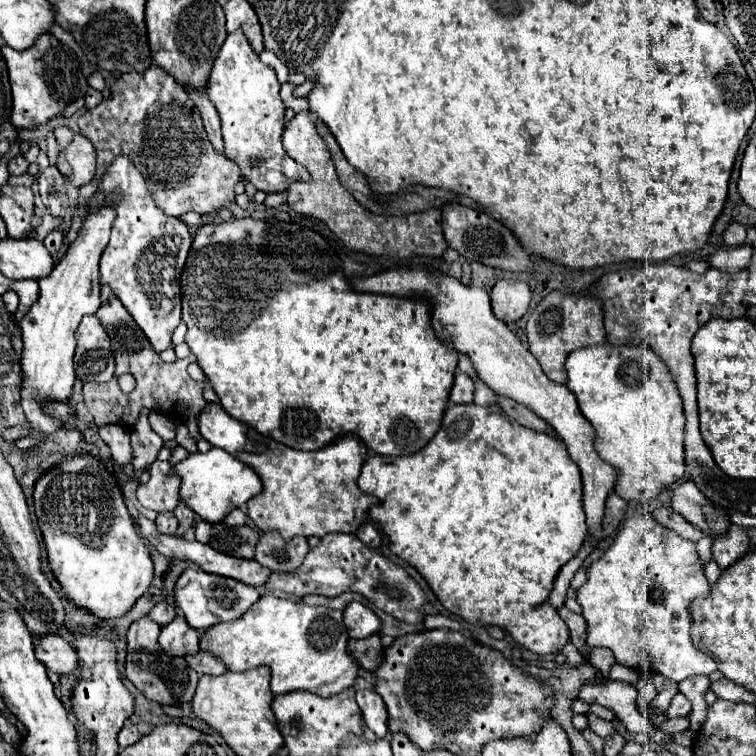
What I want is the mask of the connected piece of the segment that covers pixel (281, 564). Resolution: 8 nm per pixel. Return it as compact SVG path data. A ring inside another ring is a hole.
M261 532L255 560L275 572L293 572L299 564L303 564L307 552L307 538L293 538L287 542L279 536L279 532Z

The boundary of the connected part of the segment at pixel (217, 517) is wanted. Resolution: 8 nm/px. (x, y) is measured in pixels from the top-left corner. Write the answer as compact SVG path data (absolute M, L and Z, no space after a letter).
M211 448L205 454L201 452L189 454L187 460L181 460L171 468L171 474L181 478L179 484L181 502L209 524L221 522L233 508L241 508L247 500L261 492L261 480L255 474L255 470L251 470L247 464L239 462L235 456L219 448Z

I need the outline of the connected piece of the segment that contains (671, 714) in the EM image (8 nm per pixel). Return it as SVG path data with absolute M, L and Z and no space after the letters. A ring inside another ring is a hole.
M675 694L675 698L671 700L671 704L669 704L669 708L663 712L663 716L667 718L667 720L673 720L673 718L689 718L689 714L691 714L691 702L683 696L683 694Z

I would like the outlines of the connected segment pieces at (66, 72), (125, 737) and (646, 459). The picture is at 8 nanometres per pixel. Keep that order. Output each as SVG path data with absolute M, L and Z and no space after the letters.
M53 34L39 36L35 46L27 50L19 52L9 46L3 46L1 52L9 68L9 80L13 90L11 122L15 124L15 128L35 130L41 124L47 124L53 116L61 114L67 104L71 104L77 98L83 98L85 90L89 88L87 78L81 72L79 58L71 48L63 46Z
M125 722L125 726L121 728L121 732L119 732L119 746L121 748L127 748L127 746L131 746L131 744L135 744L137 740L141 738L141 734L139 734L139 730L137 730L137 726L133 724L133 722Z
M589 346L569 354L567 362L567 388L577 396L583 416L591 422L597 432L595 448L603 460L619 470L615 484L617 496L642 504L655 500L665 488L675 484L685 474L685 450L683 450L683 400L677 392L673 378L657 354L643 346Z

